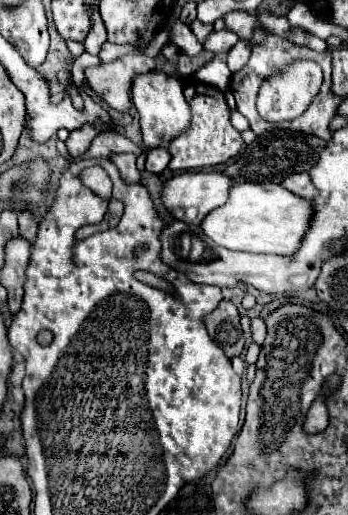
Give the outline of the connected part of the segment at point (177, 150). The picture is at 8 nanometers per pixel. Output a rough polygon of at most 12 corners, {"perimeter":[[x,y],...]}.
{"perimeter":[[189,80],[191,126],[169,144],[169,168],[215,166],[241,134],[223,92]]}

